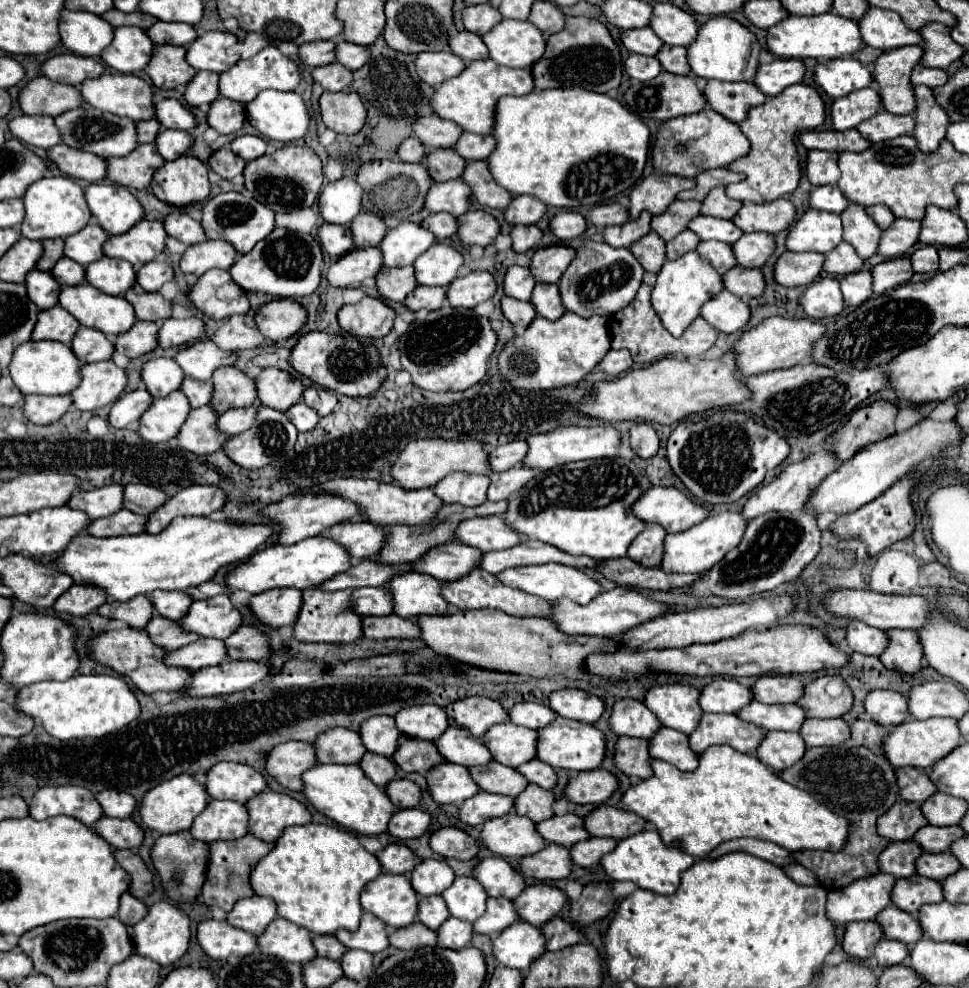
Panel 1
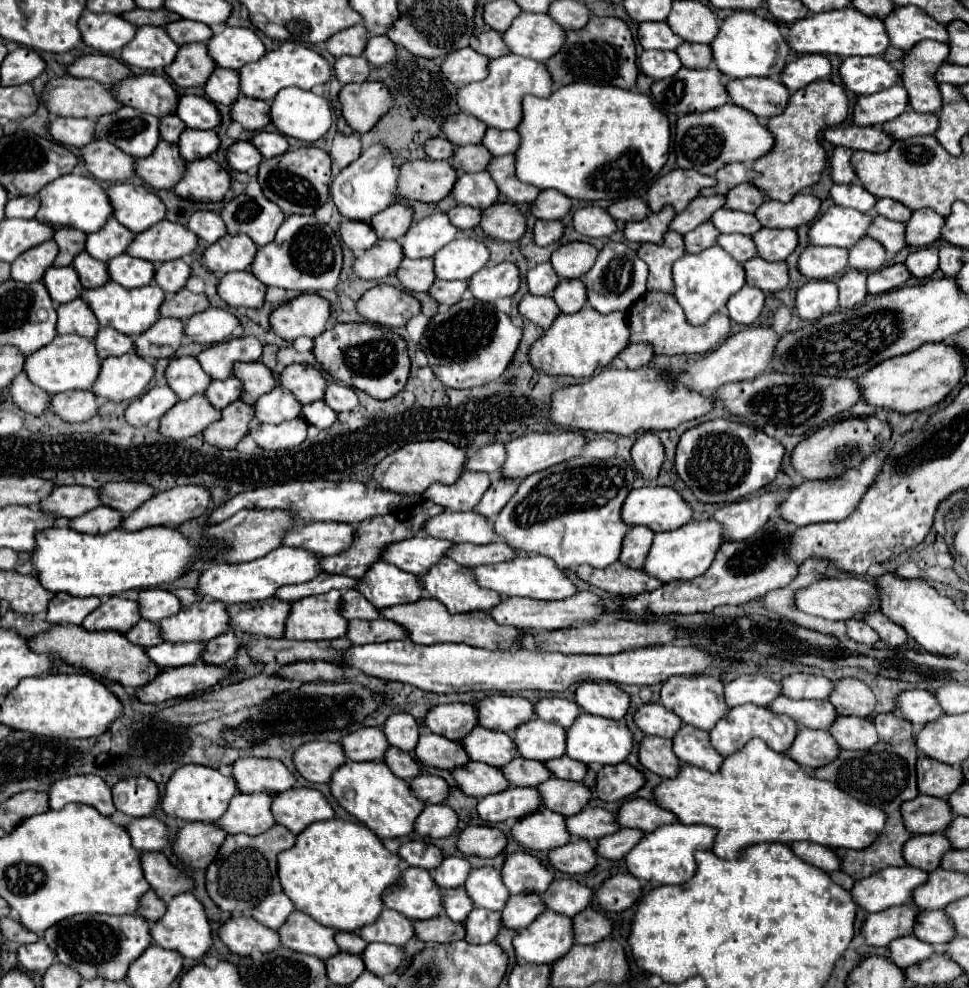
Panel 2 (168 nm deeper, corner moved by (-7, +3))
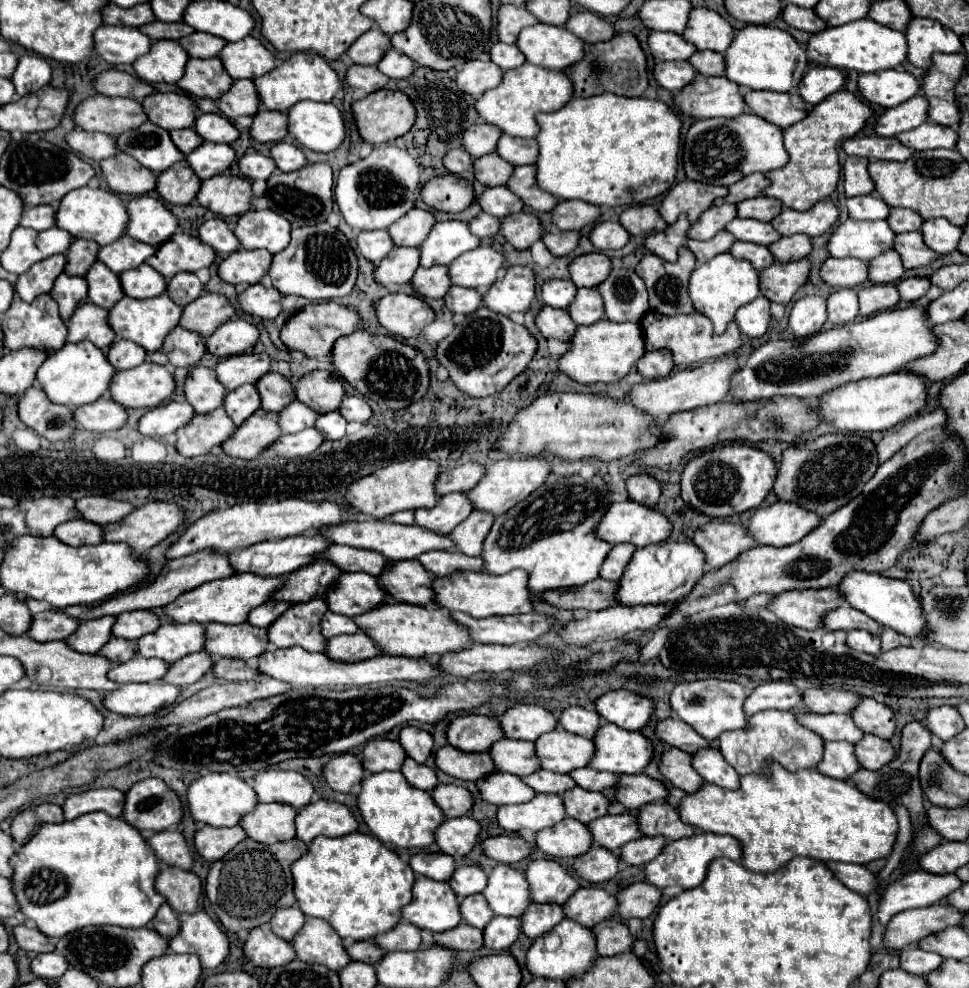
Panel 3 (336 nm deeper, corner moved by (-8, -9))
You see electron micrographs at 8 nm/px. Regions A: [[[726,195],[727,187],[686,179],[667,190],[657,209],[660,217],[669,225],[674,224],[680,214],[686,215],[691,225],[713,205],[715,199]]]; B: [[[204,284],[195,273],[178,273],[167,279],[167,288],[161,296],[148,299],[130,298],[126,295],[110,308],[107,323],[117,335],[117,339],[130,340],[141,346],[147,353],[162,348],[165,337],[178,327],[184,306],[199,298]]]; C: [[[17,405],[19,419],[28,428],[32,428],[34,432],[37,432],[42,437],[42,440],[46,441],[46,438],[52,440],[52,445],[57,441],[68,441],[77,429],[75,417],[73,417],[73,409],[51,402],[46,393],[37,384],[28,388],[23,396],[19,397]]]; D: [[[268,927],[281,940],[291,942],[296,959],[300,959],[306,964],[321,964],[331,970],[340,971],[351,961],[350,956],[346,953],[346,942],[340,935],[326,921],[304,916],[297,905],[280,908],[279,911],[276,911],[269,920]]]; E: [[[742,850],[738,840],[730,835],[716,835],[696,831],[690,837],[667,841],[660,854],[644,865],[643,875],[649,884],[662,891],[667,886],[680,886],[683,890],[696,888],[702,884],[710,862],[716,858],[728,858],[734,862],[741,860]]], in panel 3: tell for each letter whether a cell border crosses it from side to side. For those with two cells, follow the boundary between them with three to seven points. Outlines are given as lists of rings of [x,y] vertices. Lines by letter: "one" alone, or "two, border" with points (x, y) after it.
A: one
B: two, border (164, 293), (174, 302), (183, 308)
C: one
D: two, border (307, 917), (300, 929), (291, 941)
E: one

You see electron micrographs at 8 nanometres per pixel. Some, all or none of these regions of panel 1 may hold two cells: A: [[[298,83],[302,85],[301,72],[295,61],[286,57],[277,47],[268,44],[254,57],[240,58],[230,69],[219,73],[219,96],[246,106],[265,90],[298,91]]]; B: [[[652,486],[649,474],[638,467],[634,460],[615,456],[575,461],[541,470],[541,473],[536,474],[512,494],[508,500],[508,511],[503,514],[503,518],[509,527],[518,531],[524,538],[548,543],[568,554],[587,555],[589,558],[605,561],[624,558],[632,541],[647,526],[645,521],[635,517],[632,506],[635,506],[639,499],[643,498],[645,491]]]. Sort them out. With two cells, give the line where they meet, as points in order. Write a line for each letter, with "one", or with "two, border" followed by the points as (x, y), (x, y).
A: one
B: one

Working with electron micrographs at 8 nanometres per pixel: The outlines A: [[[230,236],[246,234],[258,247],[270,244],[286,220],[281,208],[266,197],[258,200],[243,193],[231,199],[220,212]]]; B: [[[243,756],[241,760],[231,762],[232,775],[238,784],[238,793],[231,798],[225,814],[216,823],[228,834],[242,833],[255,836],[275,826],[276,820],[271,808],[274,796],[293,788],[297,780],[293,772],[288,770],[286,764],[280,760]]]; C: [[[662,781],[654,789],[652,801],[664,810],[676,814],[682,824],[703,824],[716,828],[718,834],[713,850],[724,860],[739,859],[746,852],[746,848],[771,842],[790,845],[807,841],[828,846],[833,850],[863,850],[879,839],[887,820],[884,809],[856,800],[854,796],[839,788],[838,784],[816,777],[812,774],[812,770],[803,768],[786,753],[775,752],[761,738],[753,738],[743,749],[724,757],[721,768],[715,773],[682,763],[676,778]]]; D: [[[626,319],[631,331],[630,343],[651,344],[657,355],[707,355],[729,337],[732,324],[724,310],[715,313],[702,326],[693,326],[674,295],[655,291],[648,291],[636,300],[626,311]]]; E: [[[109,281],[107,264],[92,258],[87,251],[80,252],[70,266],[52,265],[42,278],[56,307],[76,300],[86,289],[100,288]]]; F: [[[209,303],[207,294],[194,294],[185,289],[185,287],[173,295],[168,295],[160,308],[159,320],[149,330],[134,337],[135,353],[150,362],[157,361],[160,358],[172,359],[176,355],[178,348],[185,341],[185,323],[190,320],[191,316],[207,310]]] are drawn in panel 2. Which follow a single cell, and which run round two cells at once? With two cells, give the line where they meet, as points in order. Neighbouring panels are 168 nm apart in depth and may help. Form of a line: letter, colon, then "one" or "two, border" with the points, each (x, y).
A: one
B: two, border (238, 793), (264, 791), (273, 797)
C: one
D: one
E: two, border (73, 265), (78, 278), (84, 290)
F: two, border (160, 316), (178, 317), (184, 323)

